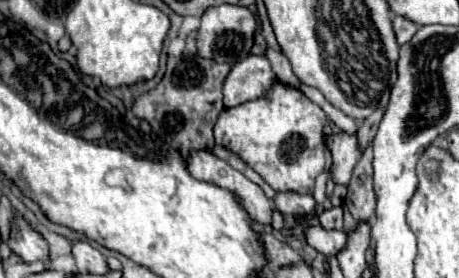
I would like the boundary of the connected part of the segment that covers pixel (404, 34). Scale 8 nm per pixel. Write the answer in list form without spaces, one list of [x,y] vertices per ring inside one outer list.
[[[395,16],[393,18],[393,28],[395,28],[395,34],[397,34],[397,42],[399,44],[409,42],[417,34],[417,30],[419,30],[419,26],[415,22],[411,22],[411,20],[403,18],[403,16]]]

